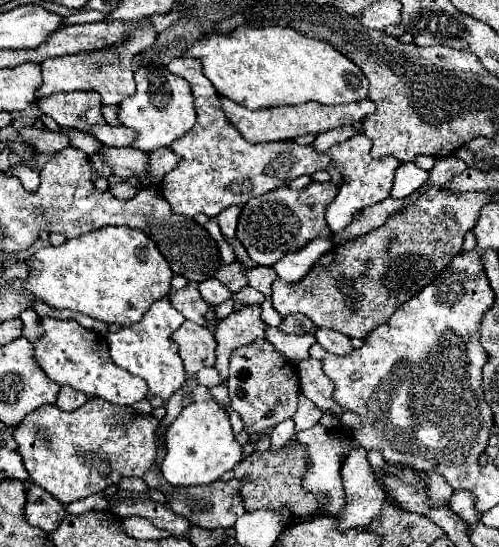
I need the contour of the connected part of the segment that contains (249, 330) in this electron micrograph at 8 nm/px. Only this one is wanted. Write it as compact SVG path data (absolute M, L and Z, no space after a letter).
M247 305L217 325L215 339L217 339L217 361L215 367L223 377L229 375L229 355L239 345L247 345L247 341L255 341L265 337L263 335L265 323L259 315L259 305Z

